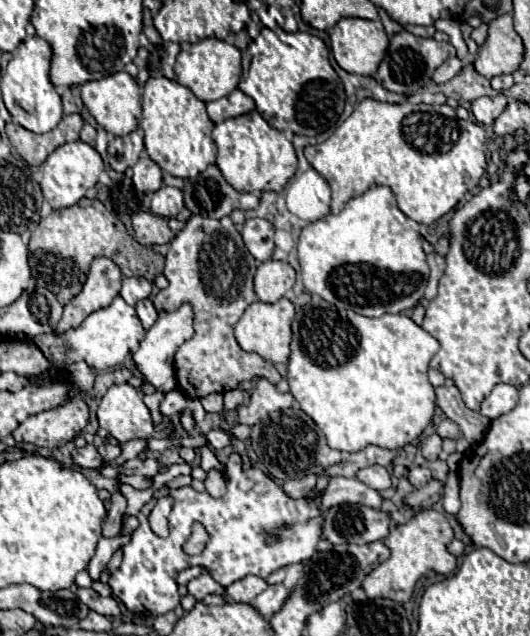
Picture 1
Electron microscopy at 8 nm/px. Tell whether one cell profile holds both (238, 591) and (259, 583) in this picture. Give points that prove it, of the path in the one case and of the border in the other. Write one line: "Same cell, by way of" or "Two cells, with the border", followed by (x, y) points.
Same cell, by way of (242, 594)

